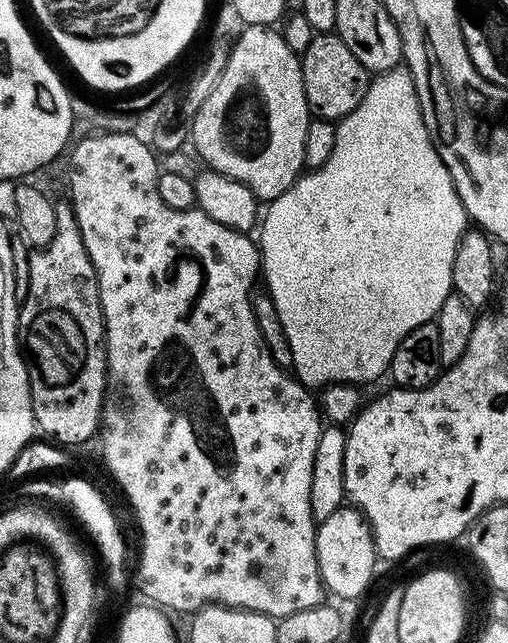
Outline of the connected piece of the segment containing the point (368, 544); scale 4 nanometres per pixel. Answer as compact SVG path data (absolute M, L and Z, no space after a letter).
M339 508L334 510L334 514L330 514L330 518L317 523L316 557L320 581L331 595L333 592L344 600L352 600L371 586L372 575L376 572L376 564L378 565L376 543L372 537L372 528L359 508Z

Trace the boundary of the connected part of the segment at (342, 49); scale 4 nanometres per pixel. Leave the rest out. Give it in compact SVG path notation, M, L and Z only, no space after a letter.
M335 34L313 35L310 46L302 53L300 69L309 109L321 120L338 122L353 112L358 102L362 102L370 83L370 73L354 54L350 54L346 42Z

